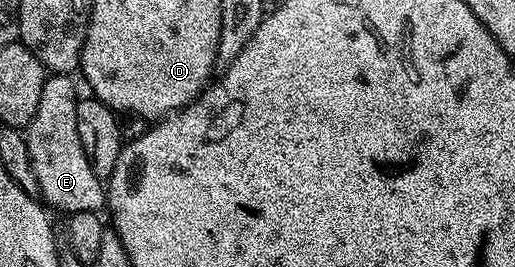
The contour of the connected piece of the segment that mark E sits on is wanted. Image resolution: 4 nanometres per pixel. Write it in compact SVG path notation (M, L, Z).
M52 75L45 80L38 111L34 111L24 133L26 147L30 149L30 167L34 167L34 176L38 178L39 200L49 210L57 209L65 215L82 211L95 213L106 205L105 186L101 177L94 175L86 159L86 151L78 139L78 92L72 79L68 75Z

